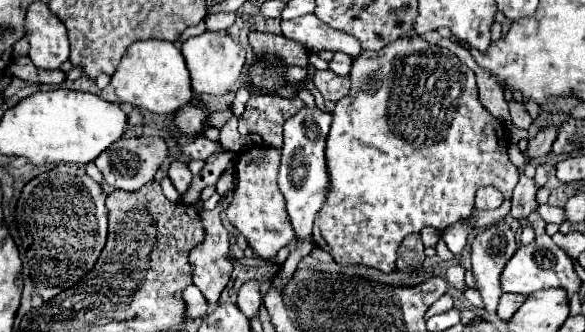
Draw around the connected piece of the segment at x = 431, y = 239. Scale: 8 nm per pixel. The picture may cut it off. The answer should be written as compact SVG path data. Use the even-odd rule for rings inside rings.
M425 227L420 232L421 239L423 241L424 246L427 247L435 247L439 238L441 236L440 231L433 227Z

